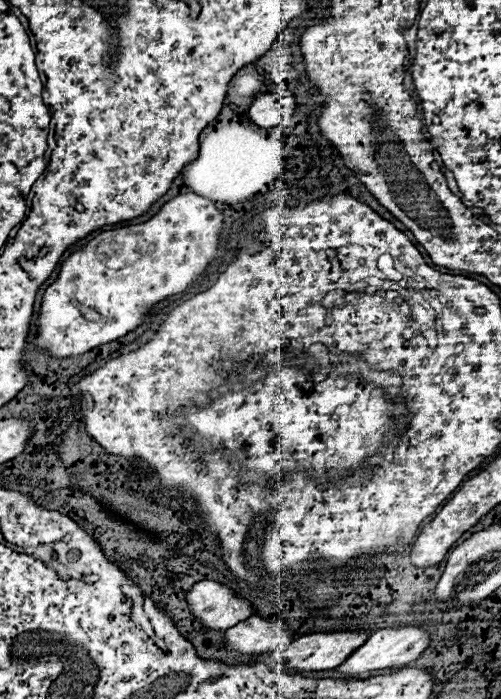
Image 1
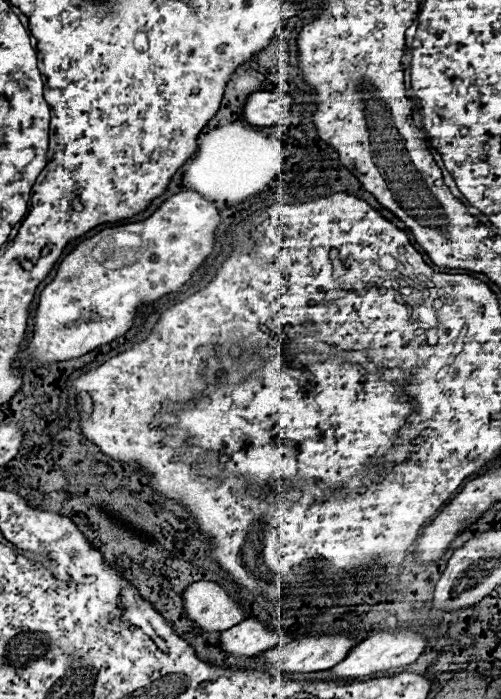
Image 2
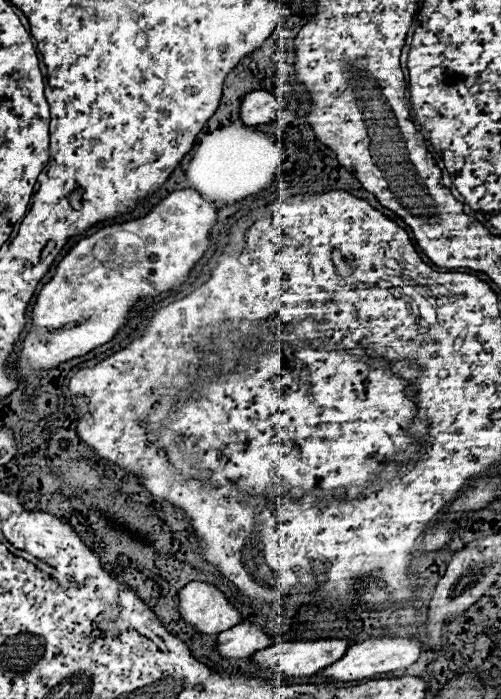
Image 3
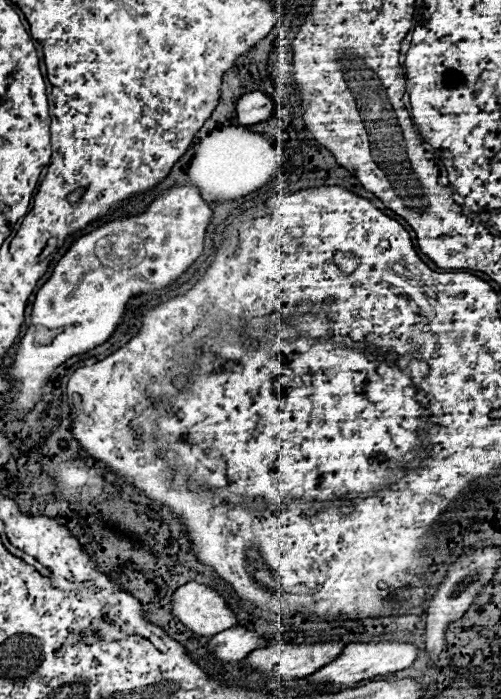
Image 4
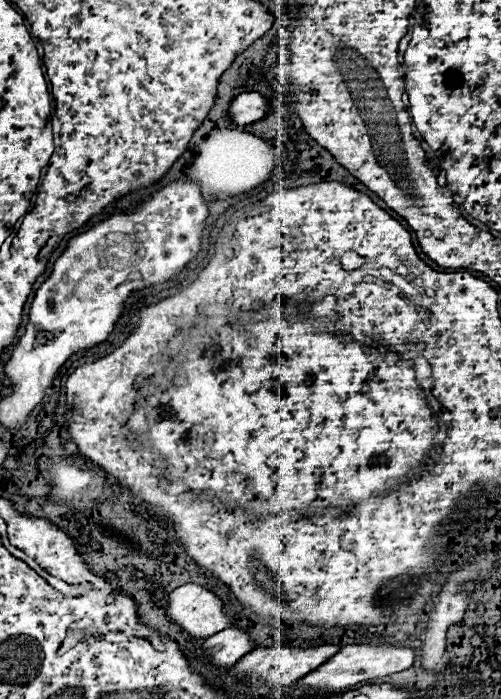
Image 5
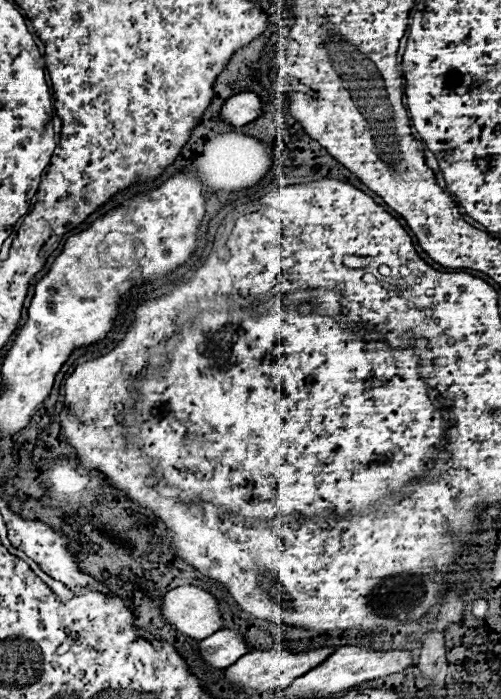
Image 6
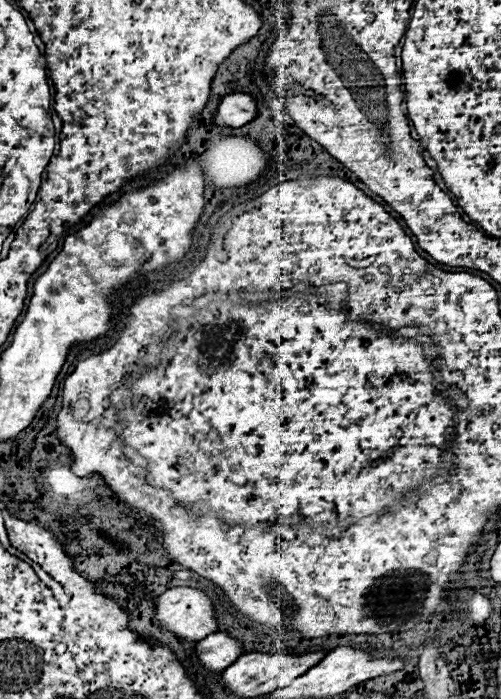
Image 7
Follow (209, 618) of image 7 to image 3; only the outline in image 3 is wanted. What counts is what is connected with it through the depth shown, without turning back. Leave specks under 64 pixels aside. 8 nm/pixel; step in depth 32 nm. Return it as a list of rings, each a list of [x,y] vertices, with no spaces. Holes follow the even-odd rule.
[[[190,582],[178,592],[180,618],[200,634],[220,634],[240,622],[240,614],[224,594],[204,582]]]

